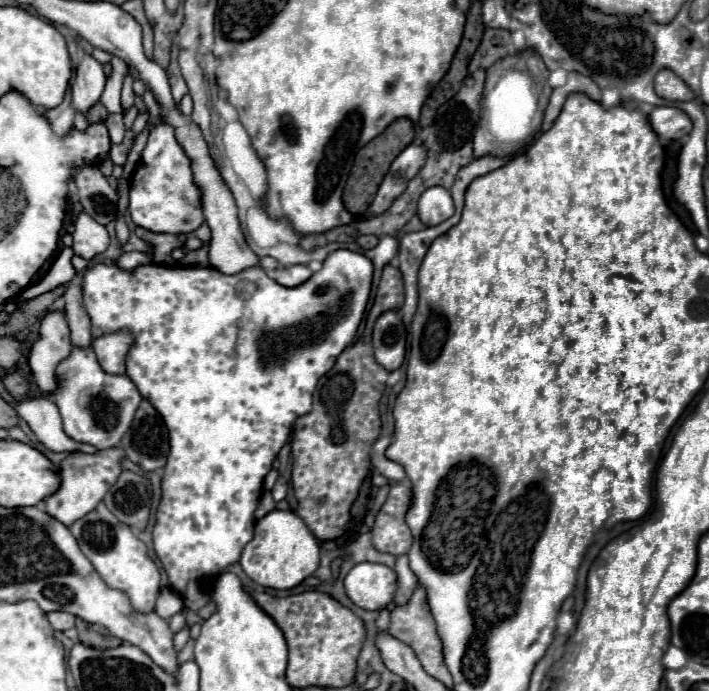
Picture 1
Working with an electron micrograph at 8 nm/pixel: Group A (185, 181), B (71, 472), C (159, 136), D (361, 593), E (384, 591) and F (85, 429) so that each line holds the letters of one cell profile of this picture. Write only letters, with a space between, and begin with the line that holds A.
A C
B
D E
F

